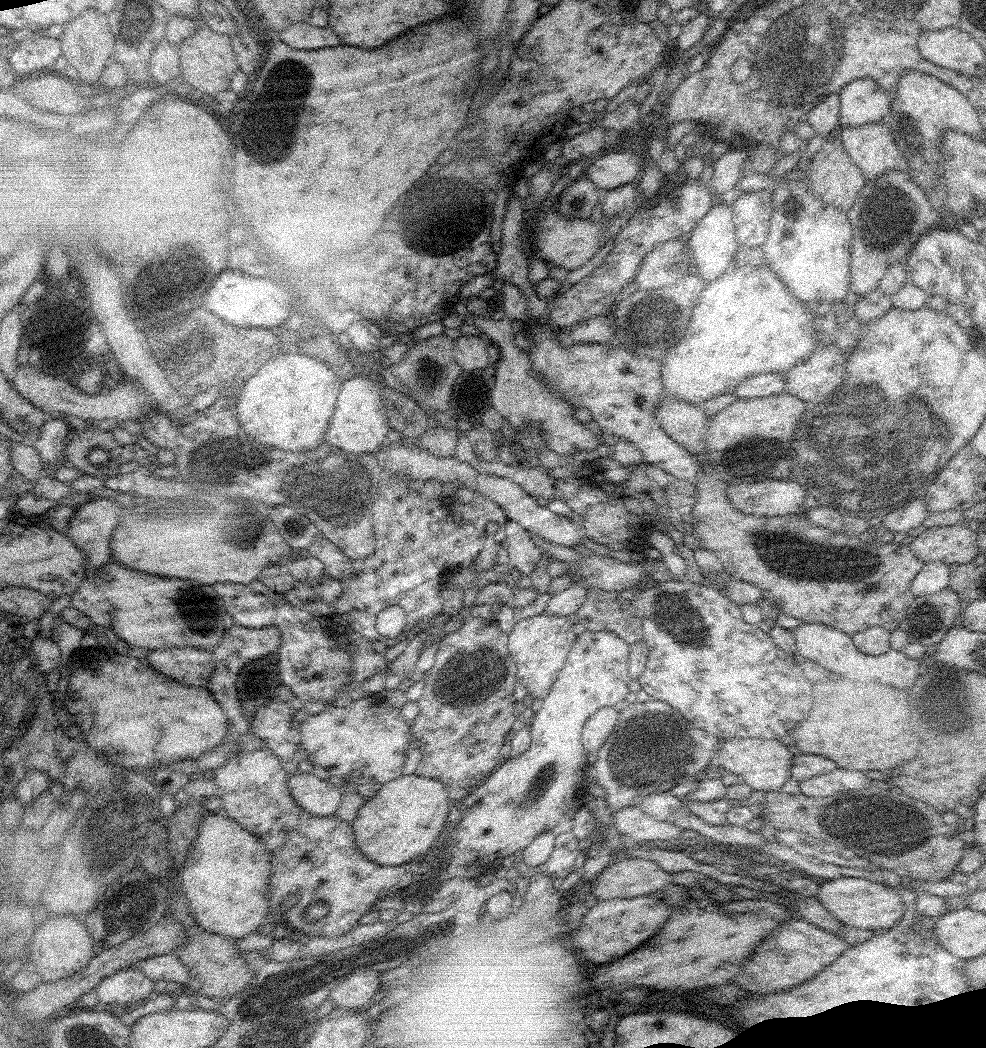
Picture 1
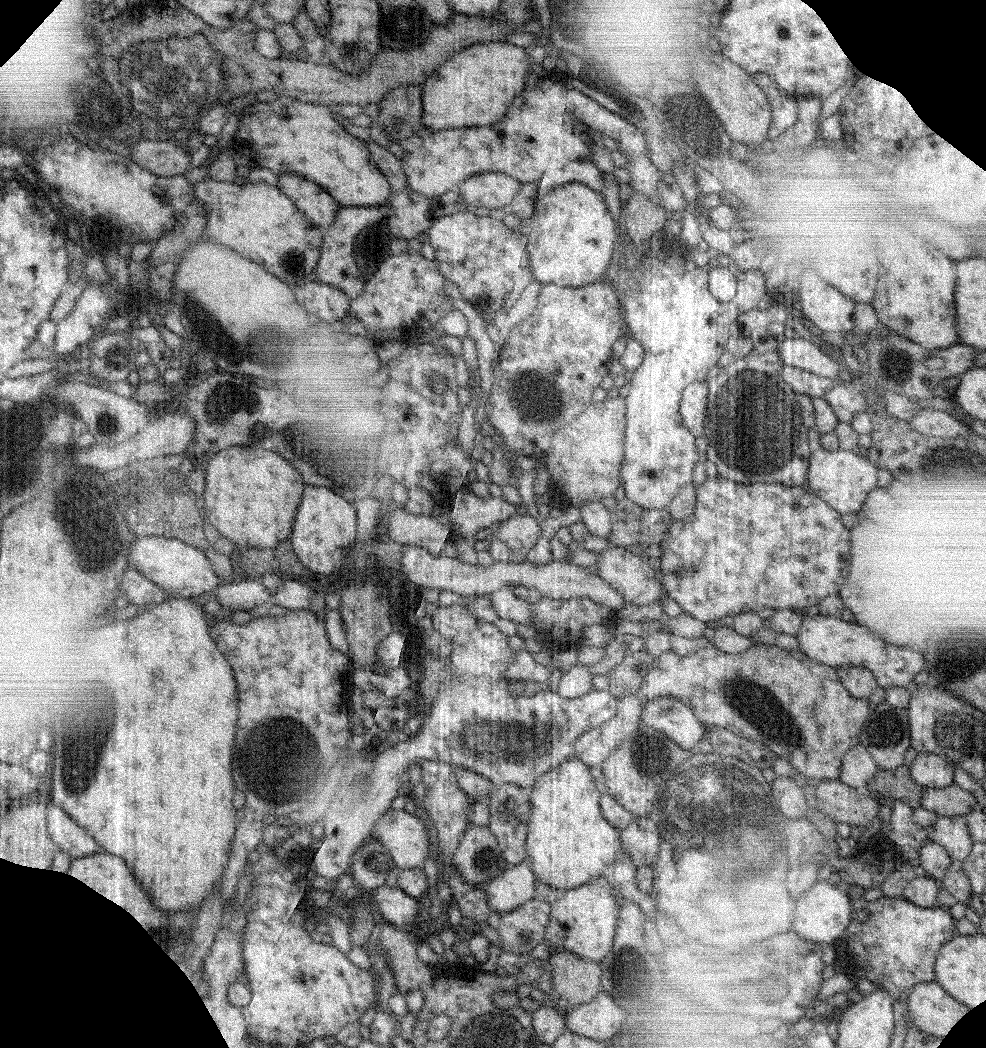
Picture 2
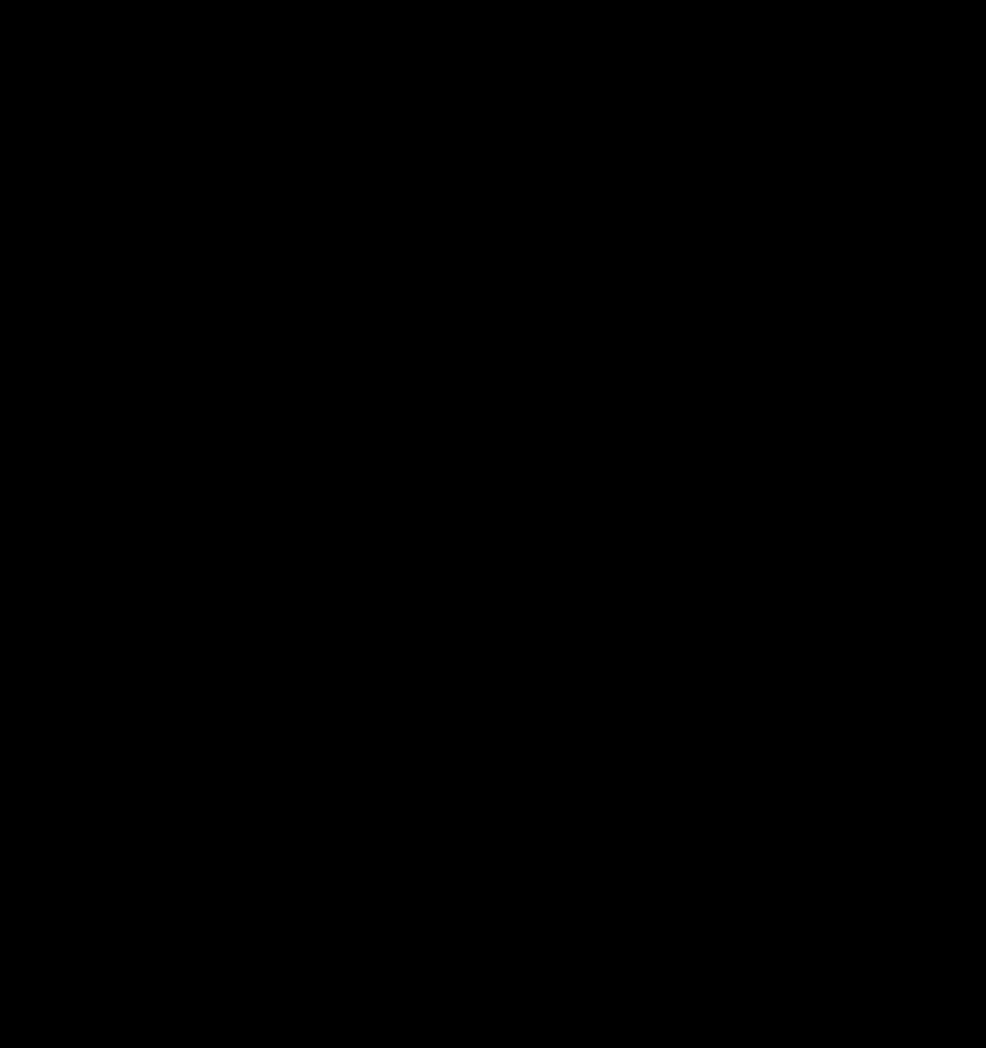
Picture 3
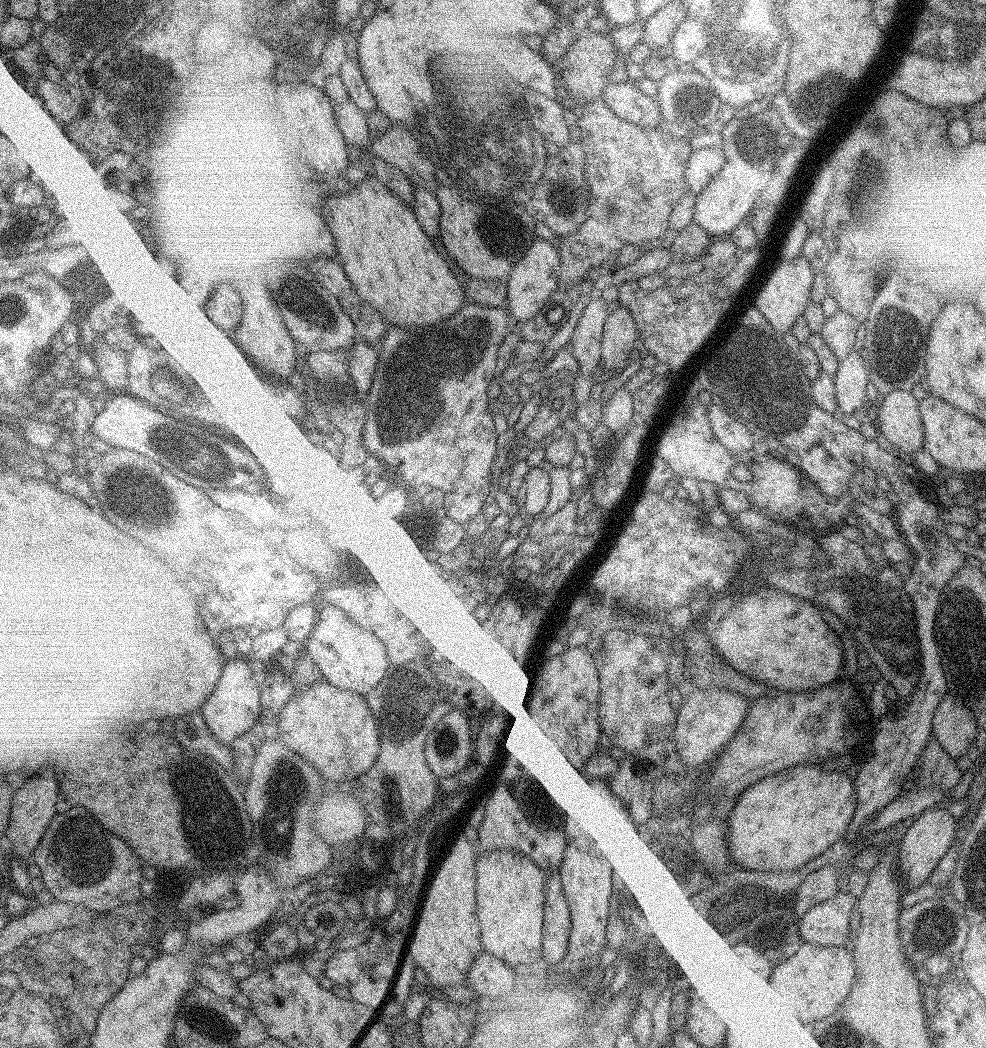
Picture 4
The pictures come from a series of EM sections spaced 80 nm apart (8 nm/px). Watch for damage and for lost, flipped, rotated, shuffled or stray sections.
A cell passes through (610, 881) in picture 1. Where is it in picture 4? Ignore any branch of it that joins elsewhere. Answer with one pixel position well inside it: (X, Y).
(900, 423)

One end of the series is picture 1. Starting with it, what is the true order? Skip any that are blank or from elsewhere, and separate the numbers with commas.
1, 2, 4

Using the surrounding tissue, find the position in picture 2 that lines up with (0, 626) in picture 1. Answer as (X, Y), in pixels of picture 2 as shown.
(150, 124)

